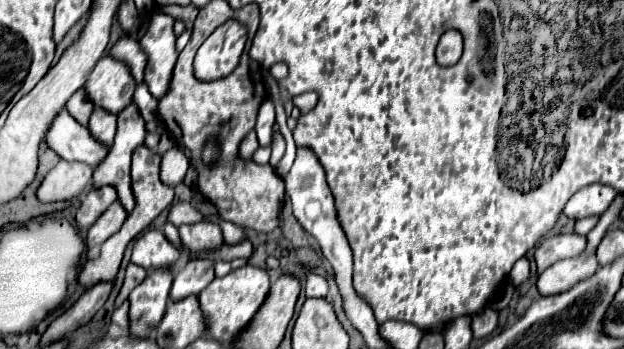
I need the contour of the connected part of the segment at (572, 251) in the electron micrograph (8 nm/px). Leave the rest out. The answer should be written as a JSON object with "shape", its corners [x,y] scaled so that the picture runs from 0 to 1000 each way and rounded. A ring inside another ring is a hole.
{"shape":[[[928,670],[886,676],[886,682],[873,688],[857,722],[861,779],[867,785],[873,768],[880,768],[883,756],[889,756],[896,745],[931,734],[938,722],[938,711],[941,711],[941,682],[938,676],[928,676]]]}

